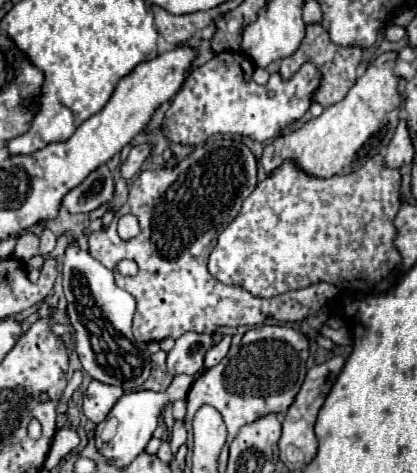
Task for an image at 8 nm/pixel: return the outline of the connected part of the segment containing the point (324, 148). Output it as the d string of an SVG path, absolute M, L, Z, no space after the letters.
M397 51L381 53L369 65L367 73L359 77L357 83L349 89L343 101L325 107L319 117L313 117L307 123L303 123L299 129L279 135L271 143L267 143L261 155L263 169L271 173L285 159L293 159L299 163L303 171L315 177L347 175L365 165L371 157L383 153L399 123L399 109L401 109L401 93L399 93L401 77L395 75L395 63L397 63Z

